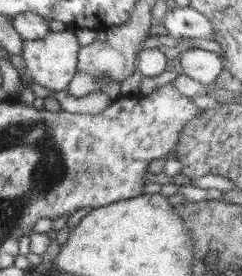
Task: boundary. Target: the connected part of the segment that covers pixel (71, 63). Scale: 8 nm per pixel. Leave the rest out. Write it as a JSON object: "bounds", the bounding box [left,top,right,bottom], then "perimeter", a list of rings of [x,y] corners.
{"bounds":[21,26,79,92],"perimeter":[[[69,26],[57,32],[49,31],[41,40],[23,40],[21,56],[31,80],[54,92],[66,90],[69,81],[77,73],[79,49],[74,28]]]}

